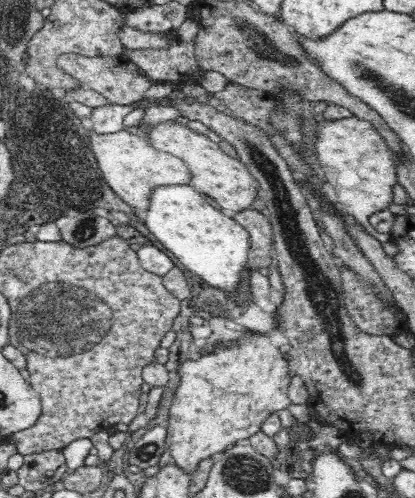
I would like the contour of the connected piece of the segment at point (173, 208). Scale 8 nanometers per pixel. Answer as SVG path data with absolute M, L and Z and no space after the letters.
M174 184L152 188L146 208L146 229L162 243L180 264L201 276L205 284L234 290L240 283L240 272L247 265L249 234L227 212L216 210L190 185Z

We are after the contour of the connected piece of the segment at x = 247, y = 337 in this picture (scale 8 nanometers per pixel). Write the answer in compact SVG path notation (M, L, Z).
M246 329L245 332L246 333L242 333L241 336L230 343L217 343L210 352L205 352L204 354L200 353L197 358L184 359L178 368L176 368L179 382L167 414L165 445L168 446L168 450L175 464L190 474L202 460L210 458L210 456L215 455L217 452L226 450L228 446L232 446L234 443L246 442L249 436L261 430L264 419L268 418L270 414L277 413L279 410L285 410L285 412L287 412L287 408L291 404L291 398L288 396L288 388L291 382L290 364L288 364L288 359L284 357L284 353L291 354L289 348L274 347L272 340L270 340L270 334L267 332L260 333L248 331L248 329Z

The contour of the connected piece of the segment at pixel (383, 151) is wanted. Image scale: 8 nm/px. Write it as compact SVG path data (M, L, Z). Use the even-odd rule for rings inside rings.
M354 116L316 121L314 130L316 161L334 189L336 206L369 229L368 217L378 210L388 210L393 198L392 185L398 180L389 145L370 122Z

